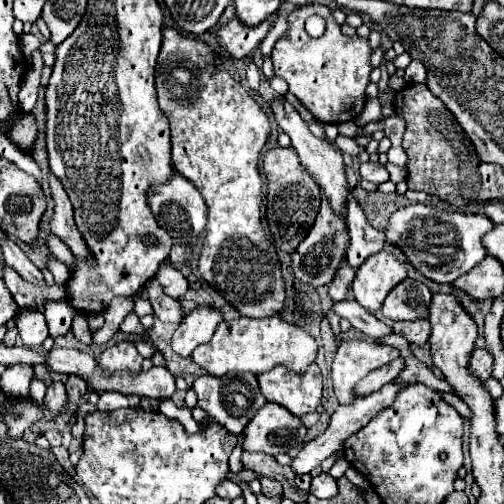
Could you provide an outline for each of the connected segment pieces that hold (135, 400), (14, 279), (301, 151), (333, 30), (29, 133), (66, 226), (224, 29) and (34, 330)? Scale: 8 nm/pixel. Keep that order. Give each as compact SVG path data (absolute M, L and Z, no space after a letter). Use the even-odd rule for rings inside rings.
M104 392L100 395L97 403L98 410L112 411L120 408L137 407L140 404L142 397L137 395L123 395L118 392Z
M3 266L3 280L11 290L19 308L43 308L47 302L65 300L65 288L59 284L53 286L33 286L23 280L11 266Z
M283 98L275 100L271 104L271 110L275 114L275 122L279 124L279 128L291 138L291 144L295 148L295 152L299 154L299 160L301 160L301 166L311 174L311 178L317 182L317 186L323 190L323 194L327 196L329 200L329 206L331 210L345 218L345 206L347 206L347 198L349 198L349 184L347 184L347 178L345 178L345 162L343 162L343 154L329 142L329 140L321 140L317 136L311 134L307 122L299 116L299 112Z
M309 4L293 10L287 16L287 22L287 34L275 42L271 52L275 76L283 78L289 84L289 92L293 92L319 122L341 124L357 118L357 114L361 114L365 106L365 88L371 74L371 48L367 38L341 34L341 26L335 22L331 10L319 4ZM313 14L321 14L327 20L327 30L321 38L311 38L305 32L305 20Z
M21 114L21 118L15 118L7 136L13 140L13 144L23 150L23 152L29 152L31 150L31 144L35 140L35 122L31 116L25 116Z
M49 172L49 186L51 186L51 198L55 202L53 206L53 216L49 222L49 230L59 236L75 256L79 258L89 258L89 250L85 248L85 242L81 240L81 234L77 232L77 226L73 222L73 208L71 202L63 190L63 184L59 178L55 178Z
M233 18L227 24L217 26L215 36L217 36L219 46L223 50L227 50L233 58L245 58L267 36L271 26L273 26L273 22L265 20L265 24L261 24L261 28L245 28L243 24L239 24L237 18Z
M19 310L14 320L23 344L27 348L41 348L43 340L49 336L45 316L39 310Z

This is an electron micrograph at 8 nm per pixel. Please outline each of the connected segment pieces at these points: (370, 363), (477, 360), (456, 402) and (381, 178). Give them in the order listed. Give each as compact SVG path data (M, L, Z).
M343 340L343 342L339 344L339 348L337 348L337 356L335 356L335 360L333 360L333 368L331 368L331 376L333 376L333 388L335 388L335 396L337 396L337 400L339 400L339 402L343 402L343 404L347 404L347 402L349 402L349 398L353 396L353 384L357 384L357 380L361 380L361 376L367 376L371 370L381 368L381 366L385 366L389 360L397 358L397 356L399 356L399 350L397 350L397 354L393 354L393 350L391 350L391 348L393 348L393 346L385 346L385 344L381 344L381 342Z
M475 348L471 368L473 368L473 372L477 372L477 376L481 376L481 380L489 380L491 370L493 370L493 354L485 348L481 348L481 350Z
M439 392L441 394L441 398L447 402L447 404L451 404L463 418L469 418L469 408L465 408L465 404L457 398L457 396L453 396L453 394L449 394L449 392Z
M367 162L367 164L361 164L361 178L363 180L369 180L369 182L375 182L375 184L383 184L389 180L389 172L385 170L385 166L381 166L379 162Z

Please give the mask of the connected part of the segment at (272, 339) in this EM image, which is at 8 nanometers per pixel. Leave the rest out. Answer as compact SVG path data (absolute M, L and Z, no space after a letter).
M235 318L221 322L207 344L197 346L191 352L191 360L211 376L223 376L229 372L253 372L261 374L281 364L297 374L303 374L317 358L317 342L311 334L295 324L273 318Z

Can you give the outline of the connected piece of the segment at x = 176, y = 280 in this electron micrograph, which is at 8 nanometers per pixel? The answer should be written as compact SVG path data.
M167 262L161 264L161 268L157 270L155 278L163 286L165 294L171 296L171 298L175 298L175 300L181 300L185 296L185 292L189 290L189 284L187 284L185 276L179 270L175 270L173 266L169 266Z

